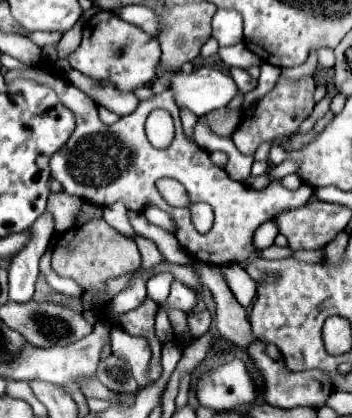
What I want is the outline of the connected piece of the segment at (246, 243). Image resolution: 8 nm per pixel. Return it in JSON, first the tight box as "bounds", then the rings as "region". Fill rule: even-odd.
{"bounds":[25,64,313,266],"region":[[[49,64],[45,68],[39,66],[39,68],[29,68],[25,72],[37,74],[37,80],[41,84],[55,88],[63,104],[67,104],[67,108],[71,108],[77,116],[77,128],[71,134],[69,144],[63,146],[59,152],[55,152],[55,156],[51,158],[51,176],[61,182],[63,190],[71,196],[83,198],[99,206],[109,206],[117,200],[123,200],[125,206],[135,212],[143,212],[149,206],[169,212],[179,226],[177,238],[181,248],[189,252],[197,262],[203,262],[203,264],[213,262],[215,266],[223,266],[223,264],[235,264],[235,262],[241,264],[249,260],[257,252],[257,248],[253,246],[253,234],[263,222],[275,218],[285,210],[301,208],[311,200],[313,188],[307,184],[301,184],[299,190],[289,192],[287,188],[281,186],[281,182],[273,182],[263,190],[253,190],[243,182],[231,180],[223,168],[211,162],[207,150],[201,150],[193,140],[189,140],[183,134],[179,110],[177,110],[173,92],[169,90],[153,96],[151,100],[141,100],[135,112],[121,116],[113,126],[107,126],[97,116],[97,104],[63,76],[53,76],[51,74],[53,70]],[[155,108],[169,110],[177,128],[173,144],[165,150],[157,150],[153,146],[149,148],[149,140],[145,136],[147,114]],[[159,178],[173,178],[181,182],[187,190],[191,204],[209,202],[213,206],[215,224],[207,234],[199,234],[195,230],[189,208],[171,208],[163,200],[163,196],[155,186]]]}

